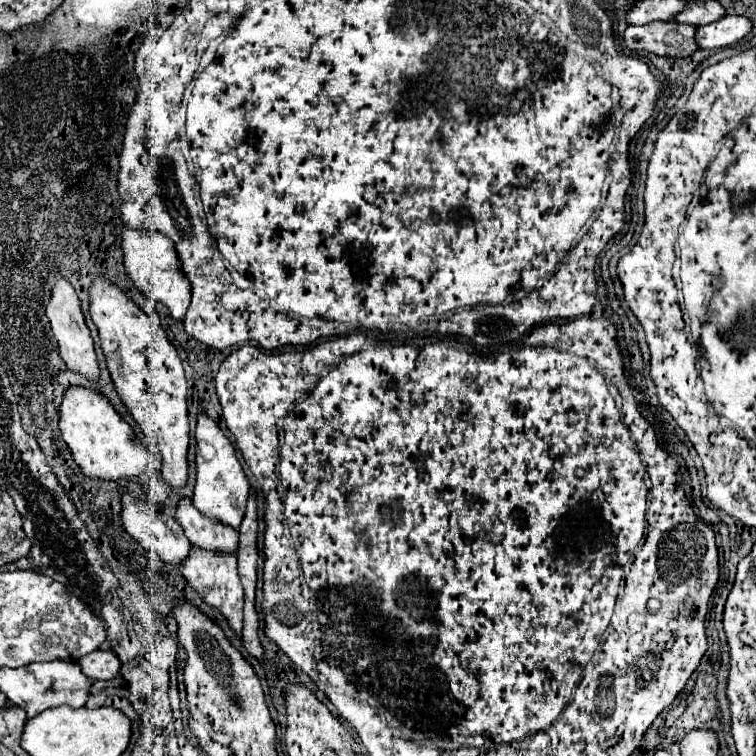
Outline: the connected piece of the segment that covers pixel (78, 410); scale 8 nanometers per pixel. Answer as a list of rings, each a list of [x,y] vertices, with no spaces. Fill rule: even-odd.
[[[69,387],[65,391],[65,399],[61,403],[59,429],[81,473],[91,479],[115,481],[115,483],[131,481],[145,471],[149,457],[147,449],[137,441],[133,429],[121,419],[121,415],[113,409],[107,397],[91,389]]]

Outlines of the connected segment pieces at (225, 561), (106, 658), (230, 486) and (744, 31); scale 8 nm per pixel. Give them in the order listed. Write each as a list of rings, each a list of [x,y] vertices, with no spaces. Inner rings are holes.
[[[191,547],[189,557],[183,563],[181,575],[185,577],[187,585],[193,587],[199,597],[213,609],[217,609],[229,623],[229,627],[241,637],[243,627],[243,587],[237,573],[237,557],[225,553],[213,553],[199,547]]]
[[[103,649],[85,655],[79,661],[79,665],[83,673],[89,675],[91,679],[115,679],[121,669],[121,661],[117,659],[117,655],[113,651],[103,651]]]
[[[207,415],[197,417],[195,441],[197,441],[197,485],[193,505],[197,507],[197,511],[203,511],[205,517],[209,519],[213,517],[213,521],[217,523],[221,521],[233,529],[239,529],[245,515],[245,503],[249,497],[249,481],[235,457],[235,449],[223,435],[219,425]]]
[[[727,15],[717,23],[703,25],[697,29],[697,43],[703,49],[719,49],[739,43],[749,35],[753,23],[741,15]]]

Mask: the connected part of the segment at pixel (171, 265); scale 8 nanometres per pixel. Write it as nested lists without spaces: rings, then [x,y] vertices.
[[[125,227],[121,247],[125,253],[125,257],[123,257],[125,271],[129,273],[135,287],[147,299],[153,299],[153,301],[167,305],[173,319],[183,319],[185,311],[189,307],[189,299],[191,299],[191,283],[181,273],[181,265],[179,265],[177,251],[175,251],[173,243],[157,231],[139,231],[139,229],[127,229]]]

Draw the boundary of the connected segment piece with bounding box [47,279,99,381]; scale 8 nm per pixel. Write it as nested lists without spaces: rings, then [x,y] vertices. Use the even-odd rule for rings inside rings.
[[[65,279],[57,281],[51,301],[47,305],[47,317],[49,317],[51,329],[57,337],[57,343],[59,343],[59,355],[65,361],[67,369],[73,373],[79,373],[87,379],[97,381],[99,379],[99,363],[97,363],[97,355],[95,355],[95,345],[91,339],[91,331],[85,325],[85,319],[83,319],[83,313],[79,307],[79,299],[77,299],[69,281],[65,281]]]

